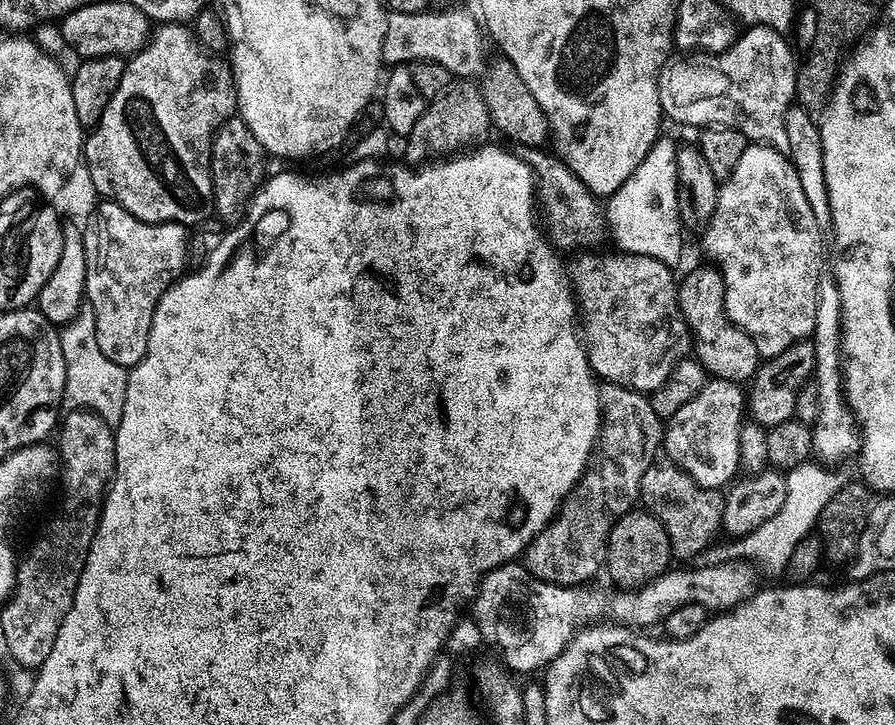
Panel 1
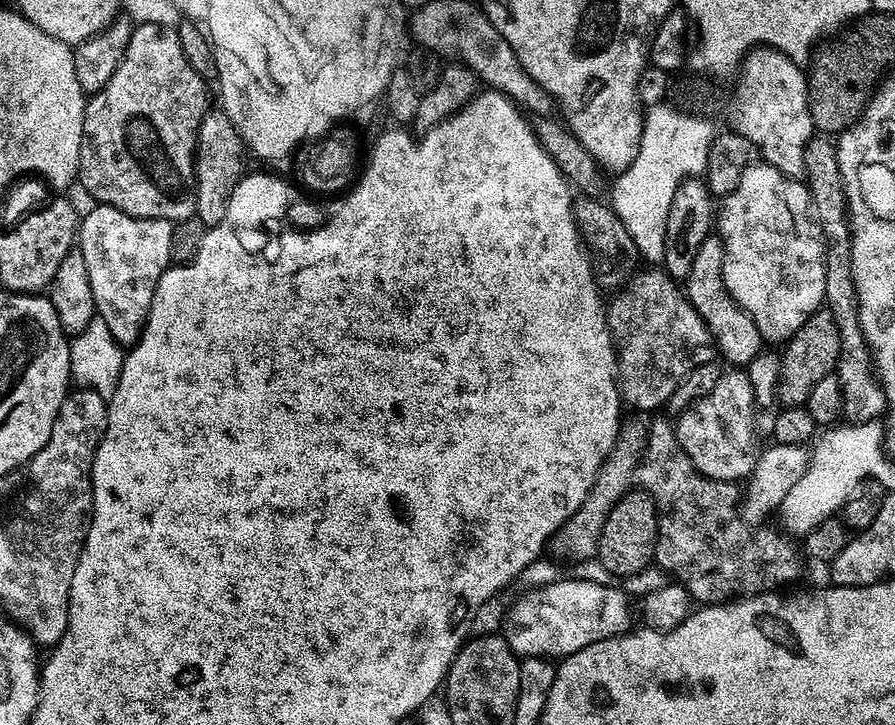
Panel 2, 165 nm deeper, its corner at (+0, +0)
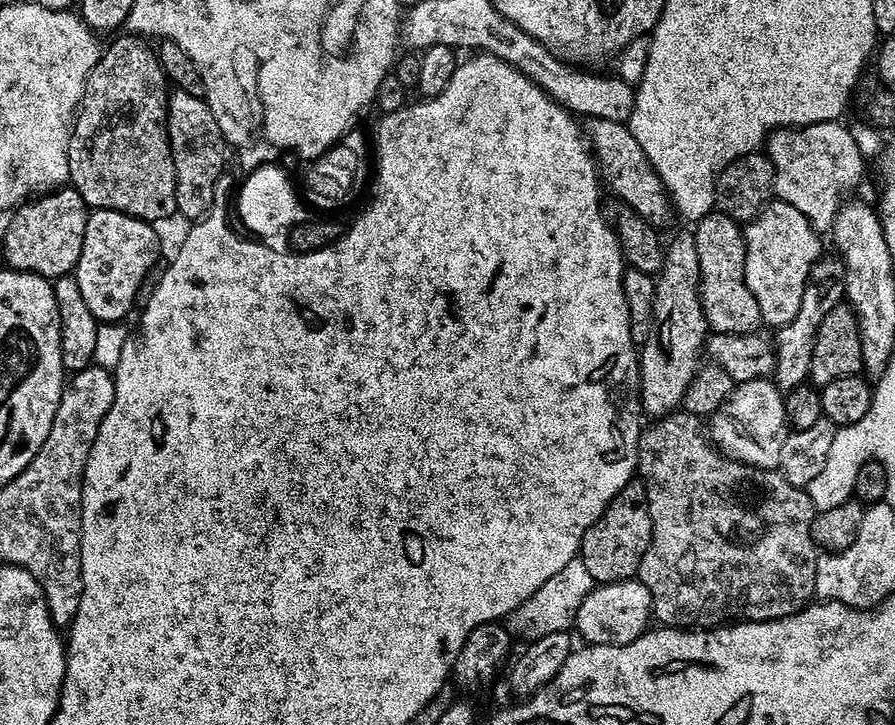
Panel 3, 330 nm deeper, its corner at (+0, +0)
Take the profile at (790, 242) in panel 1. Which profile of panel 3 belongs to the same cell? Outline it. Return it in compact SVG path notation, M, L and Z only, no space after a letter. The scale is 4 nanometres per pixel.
M779 198L765 204L755 220L747 221L744 228L746 286L750 286L758 302L760 318L765 325L788 324L798 314L812 268L822 256L819 239L810 221Z

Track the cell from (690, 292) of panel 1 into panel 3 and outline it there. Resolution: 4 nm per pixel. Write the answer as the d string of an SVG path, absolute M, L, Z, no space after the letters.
M713 210L704 213L701 220L695 221L694 235L700 267L700 301L709 329L722 334L746 334L757 331L762 321L758 302L750 286L746 286L744 228L737 221L731 220L725 212Z

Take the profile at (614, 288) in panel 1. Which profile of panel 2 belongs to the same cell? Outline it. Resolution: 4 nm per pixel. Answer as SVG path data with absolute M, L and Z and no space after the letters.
M648 270L652 272L641 271L639 275L635 277L621 291L619 294L613 295L613 300L607 305L606 311L608 314L608 328L612 332L611 343L614 345L616 350L616 358L618 361L618 383L620 385L620 396L632 408L637 408L640 412L648 412L651 408L661 408L663 409L667 405L670 394L674 394L674 390L678 390L678 386L682 382L682 378L686 378L686 374L690 374L690 370L694 370L698 366L703 364L713 363L717 359L718 349L716 347L715 340L712 339L710 330L706 326L706 322L702 322L702 318L698 314L698 310L694 310L694 306L685 298L680 291L676 290L678 288L677 283L668 275L667 272L663 270Z

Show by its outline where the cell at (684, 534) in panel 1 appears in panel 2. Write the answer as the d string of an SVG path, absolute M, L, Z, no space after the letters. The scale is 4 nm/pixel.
M671 419L656 420L649 423L647 429L635 483L654 502L660 522L655 567L684 587L700 606L723 604L733 598L776 590L779 584L799 578L801 549L797 545L795 548L787 535L767 532L764 526L755 530L750 527L742 515L739 483L703 476L694 462L690 462L686 450L682 450Z

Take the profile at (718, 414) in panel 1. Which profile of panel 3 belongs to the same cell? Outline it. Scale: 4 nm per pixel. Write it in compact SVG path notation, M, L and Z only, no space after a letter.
M771 379L746 380L733 387L730 398L710 417L710 440L730 459L756 468L775 469L780 462L784 439L790 425L784 409L784 396Z

